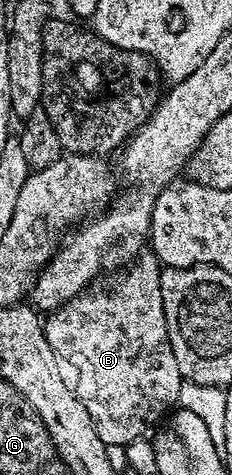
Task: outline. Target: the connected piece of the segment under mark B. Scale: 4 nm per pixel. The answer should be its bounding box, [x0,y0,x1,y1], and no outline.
[44,250,184,446]

